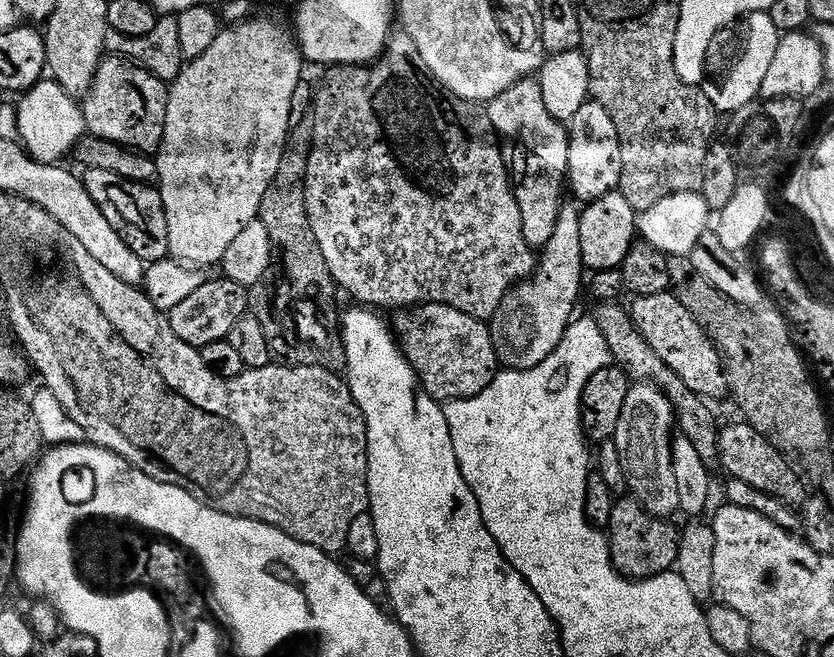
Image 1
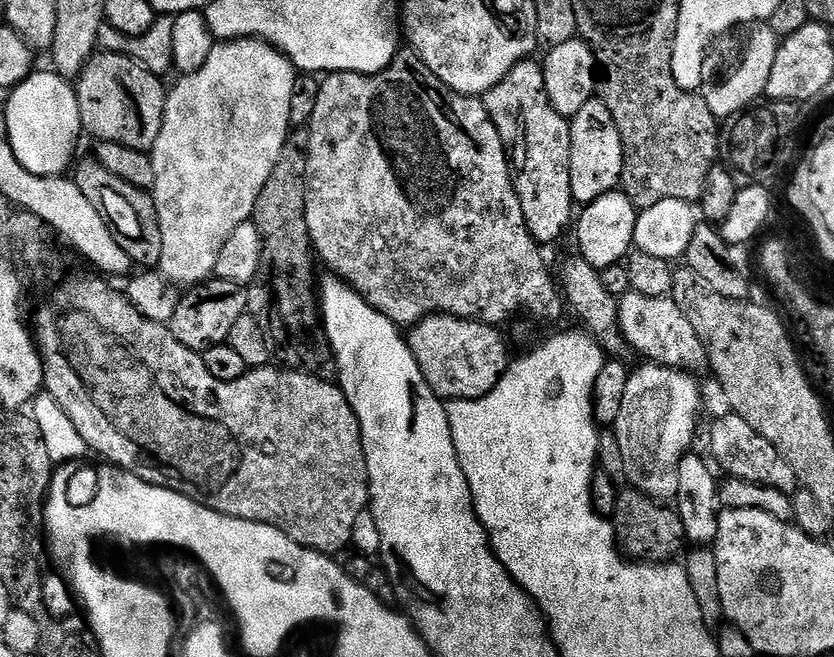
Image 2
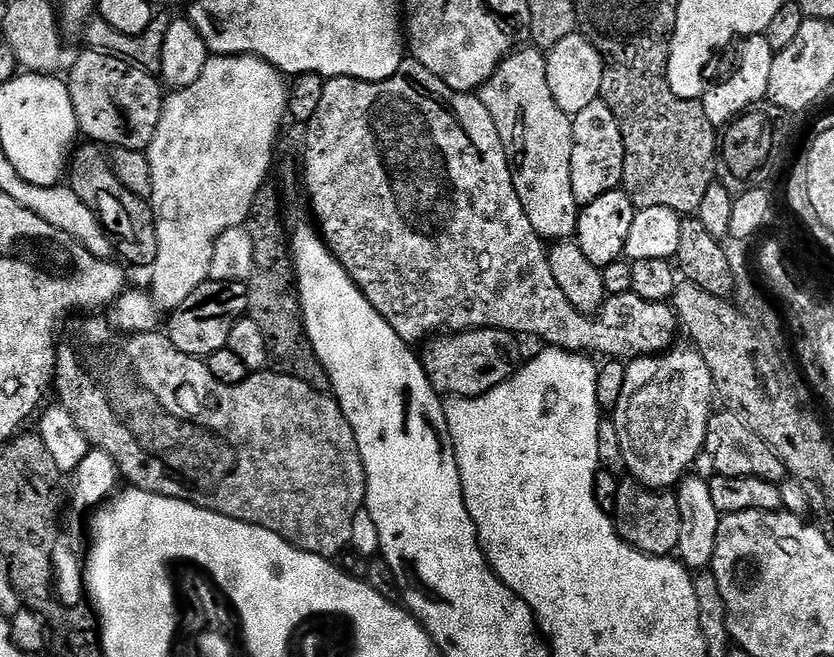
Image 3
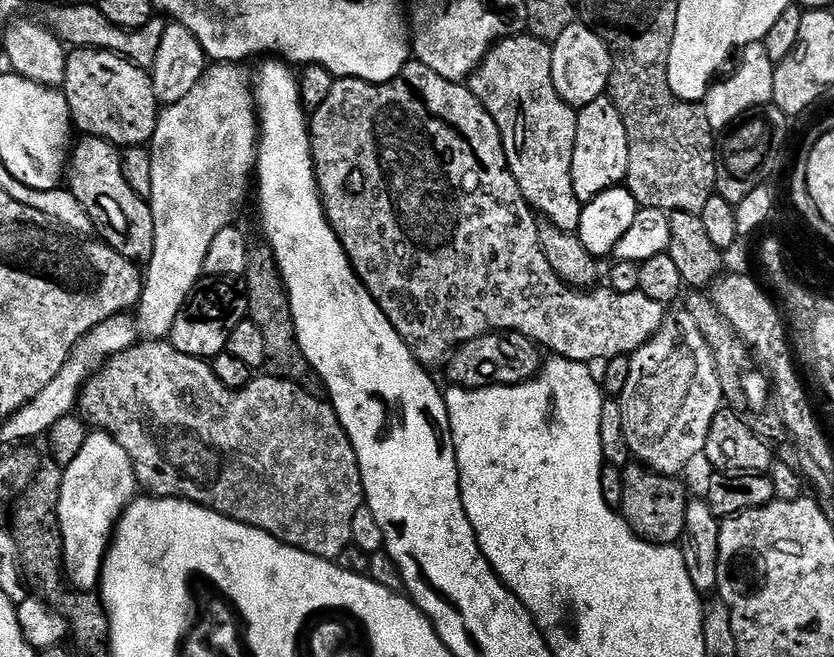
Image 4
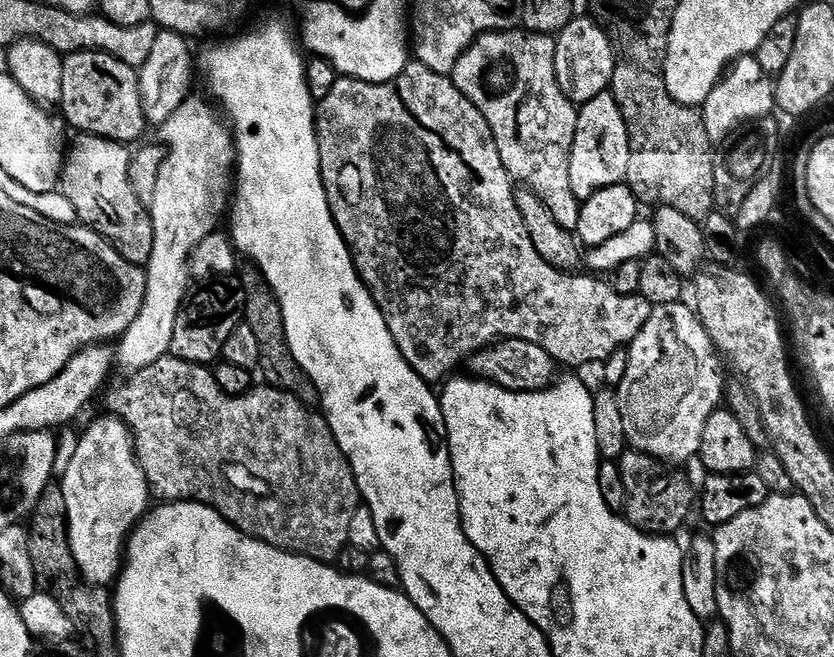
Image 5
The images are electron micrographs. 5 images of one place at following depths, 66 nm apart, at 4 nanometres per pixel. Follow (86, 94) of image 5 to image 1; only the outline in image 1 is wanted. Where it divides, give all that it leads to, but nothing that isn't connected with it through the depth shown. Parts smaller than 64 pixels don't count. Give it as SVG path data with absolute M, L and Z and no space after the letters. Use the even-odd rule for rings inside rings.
M109 55L100 61L100 69L88 95L83 97L84 126L89 136L114 142L134 152L155 154L166 130L166 106L169 85L123 56Z

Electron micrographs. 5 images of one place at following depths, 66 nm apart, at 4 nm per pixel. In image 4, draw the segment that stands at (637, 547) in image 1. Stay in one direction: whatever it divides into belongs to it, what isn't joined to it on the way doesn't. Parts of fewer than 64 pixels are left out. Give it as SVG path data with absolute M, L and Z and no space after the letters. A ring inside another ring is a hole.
M639 462L629 463L623 473L622 502L618 511L624 521L632 527L634 534L652 544L675 545L684 535L690 493L679 484L681 481L677 477L663 476Z

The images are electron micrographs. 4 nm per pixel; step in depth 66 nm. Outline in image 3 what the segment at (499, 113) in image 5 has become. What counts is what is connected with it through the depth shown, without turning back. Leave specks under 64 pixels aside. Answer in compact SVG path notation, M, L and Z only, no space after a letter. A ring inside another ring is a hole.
M535 46L517 47L478 89L478 95L486 110L490 110L494 126L498 126L504 152L513 167L514 190L518 190L518 202L522 202L530 226L534 226L541 240L555 242L575 237L582 208L576 203L570 182L570 162L574 154L572 117L558 110L558 102L554 102L554 94L550 94L547 61L547 55Z

